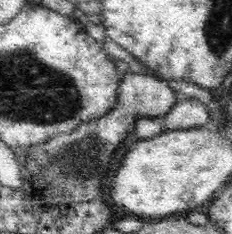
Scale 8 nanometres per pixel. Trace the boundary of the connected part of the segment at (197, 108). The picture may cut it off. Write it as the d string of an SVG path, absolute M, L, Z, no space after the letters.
M198 100L180 101L166 114L167 130L206 127L210 122L208 108Z

